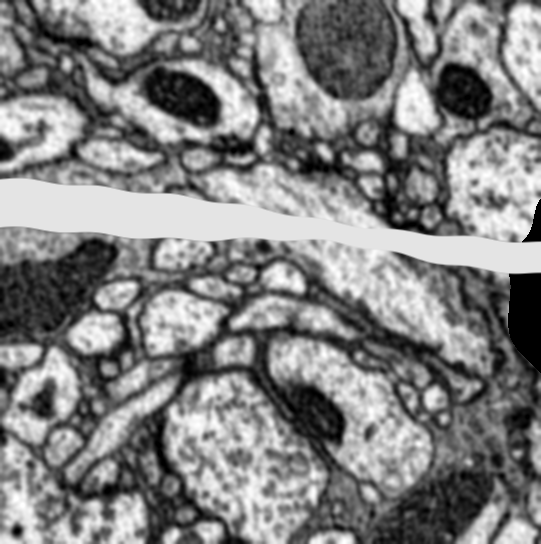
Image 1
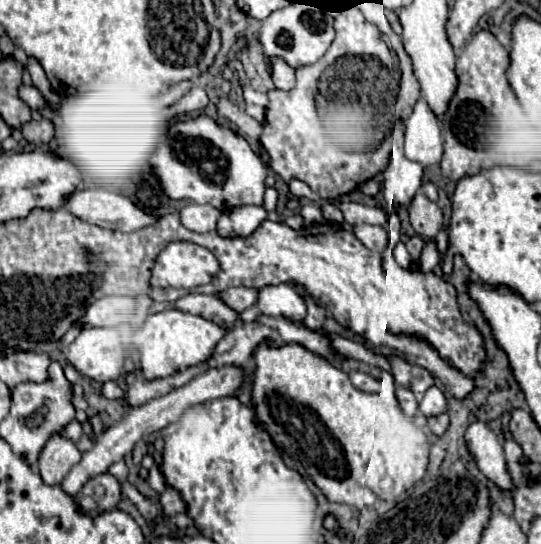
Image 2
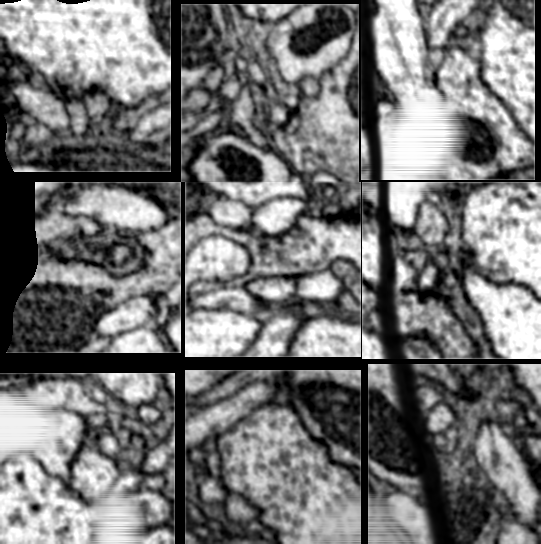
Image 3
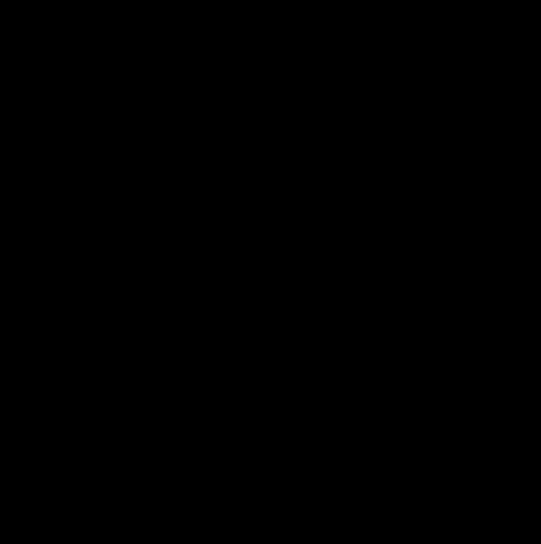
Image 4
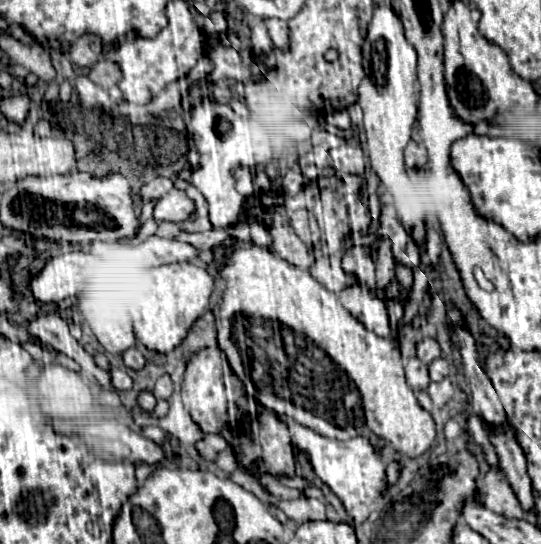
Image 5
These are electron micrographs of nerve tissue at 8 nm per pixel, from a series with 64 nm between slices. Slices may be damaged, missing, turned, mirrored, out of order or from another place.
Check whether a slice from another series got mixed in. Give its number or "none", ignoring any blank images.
none

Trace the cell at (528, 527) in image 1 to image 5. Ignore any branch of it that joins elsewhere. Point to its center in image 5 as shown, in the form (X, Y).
(500, 498)

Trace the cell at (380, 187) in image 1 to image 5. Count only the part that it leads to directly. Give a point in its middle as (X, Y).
(349, 159)

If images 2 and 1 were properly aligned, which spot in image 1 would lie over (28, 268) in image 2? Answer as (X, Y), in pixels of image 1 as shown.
(23, 262)

